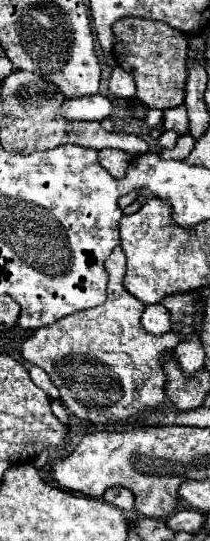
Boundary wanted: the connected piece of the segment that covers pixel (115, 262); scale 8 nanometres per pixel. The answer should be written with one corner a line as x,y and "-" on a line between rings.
121,246
111,252
105,268
109,272
109,286
103,304
37,328
31,336
21,340
21,356
51,376
71,414
93,424
135,420
143,412
157,408
165,400
161,356
183,338
177,332
163,336
145,332
139,322
145,304
123,288
125,252

